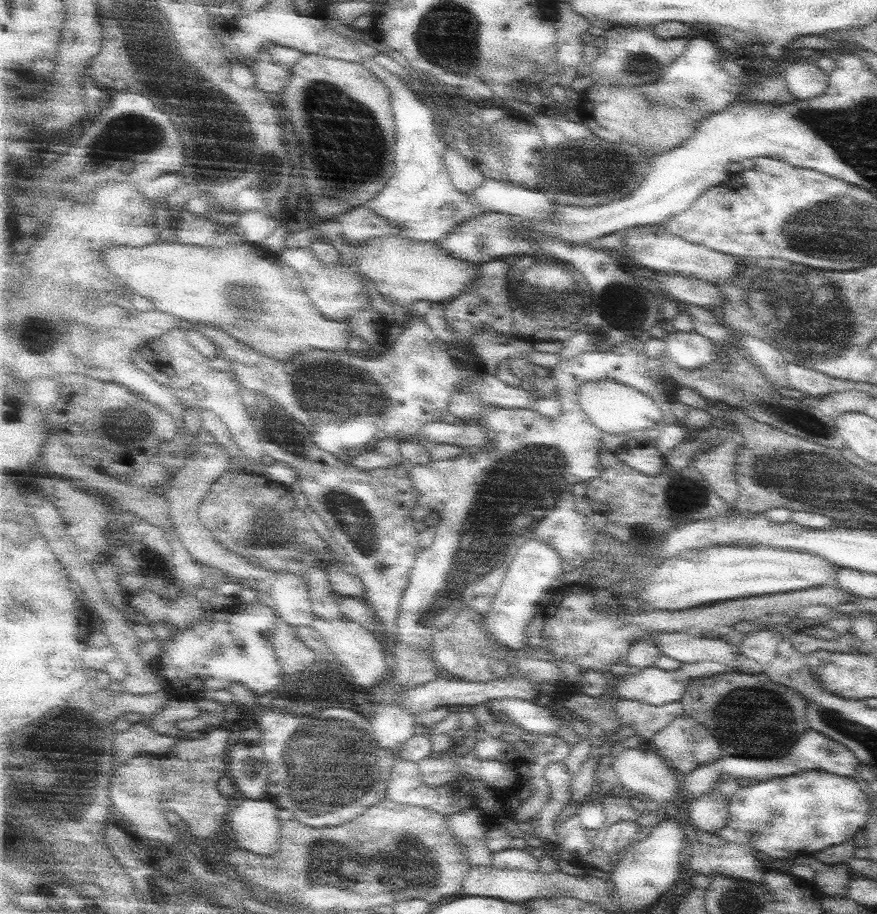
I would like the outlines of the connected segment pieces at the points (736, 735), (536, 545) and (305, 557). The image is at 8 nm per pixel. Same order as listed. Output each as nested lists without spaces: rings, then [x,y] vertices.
[[[732,670],[714,676],[692,678],[679,701],[683,704],[684,714],[692,716],[700,724],[706,724],[706,728],[716,736],[722,746],[721,758],[776,758],[780,754],[786,754],[810,728],[806,719],[806,697],[786,685],[772,681],[764,672],[746,674]]]
[[[528,540],[520,546],[505,573],[492,608],[484,614],[486,617],[484,625],[488,633],[514,651],[524,650],[524,640],[528,638],[526,630],[528,630],[528,624],[532,622],[536,606],[550,591],[552,584],[563,574],[562,568],[562,556],[556,548],[540,540]]]
[[[242,470],[226,471],[202,499],[197,512],[202,524],[206,524],[206,528],[210,528],[226,548],[240,552],[247,561],[254,562],[262,568],[278,568],[274,572],[296,574],[307,582],[309,569],[312,566],[328,570],[332,563],[340,564],[335,554],[329,550],[327,543],[312,527],[306,514],[296,506],[295,498],[289,488],[276,484],[266,475],[248,474]]]

